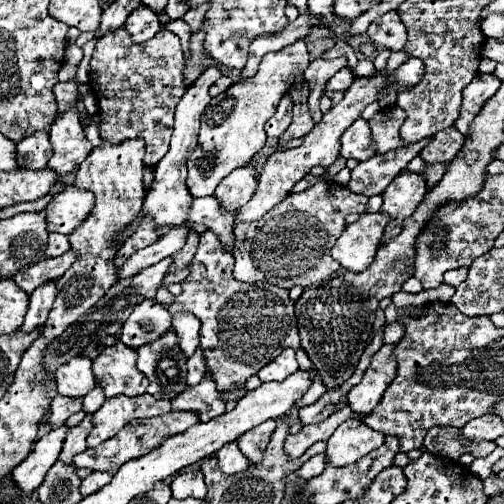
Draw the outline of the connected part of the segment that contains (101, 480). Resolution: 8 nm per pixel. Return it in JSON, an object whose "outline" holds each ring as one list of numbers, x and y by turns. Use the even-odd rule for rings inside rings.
{"outline":[[92,472,82,480,80,492,82,492,82,496,94,494,96,490,104,488,106,484,110,484,110,480,112,480,112,474,108,474,108,472]]}

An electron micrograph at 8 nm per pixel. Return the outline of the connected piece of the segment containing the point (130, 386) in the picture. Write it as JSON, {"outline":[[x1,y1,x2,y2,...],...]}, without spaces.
{"outline":[[120,340,114,346,102,350,102,354,94,360,92,370,100,380,106,398,116,394,140,396,146,392,146,376,136,368,136,350,130,350]]}

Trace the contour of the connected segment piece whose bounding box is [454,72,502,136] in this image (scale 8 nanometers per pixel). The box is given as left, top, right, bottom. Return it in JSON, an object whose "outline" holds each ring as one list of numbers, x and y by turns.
{"outline":[[476,72,474,80,462,90,462,108,460,108,460,118,454,122,454,126,464,134,464,136,470,136,468,130,470,130,470,124,474,120,474,116,482,110,484,102,490,100,496,90,502,86,502,80,496,76,496,74,482,74,482,72]]}

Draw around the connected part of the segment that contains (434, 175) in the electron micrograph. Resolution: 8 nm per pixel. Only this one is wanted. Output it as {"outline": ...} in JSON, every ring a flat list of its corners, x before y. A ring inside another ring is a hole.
{"outline":[[424,164,422,178,426,180,426,188,432,190,432,186,436,186,442,180,446,170,448,170,448,164]]}

